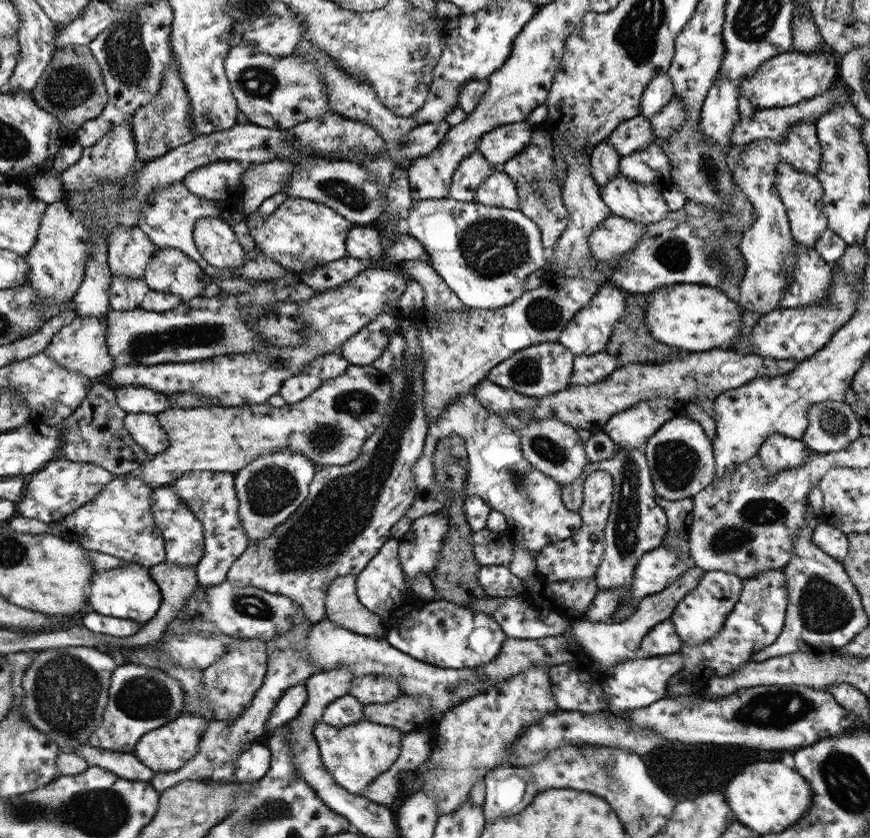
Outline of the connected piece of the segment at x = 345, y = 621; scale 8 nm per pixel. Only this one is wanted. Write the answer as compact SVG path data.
M350 574L335 578L328 590L328 600L326 600L326 619L336 623L339 627L350 630L356 634L367 637L383 636L386 633L383 621L380 616L368 610L359 600L355 591L357 575Z

